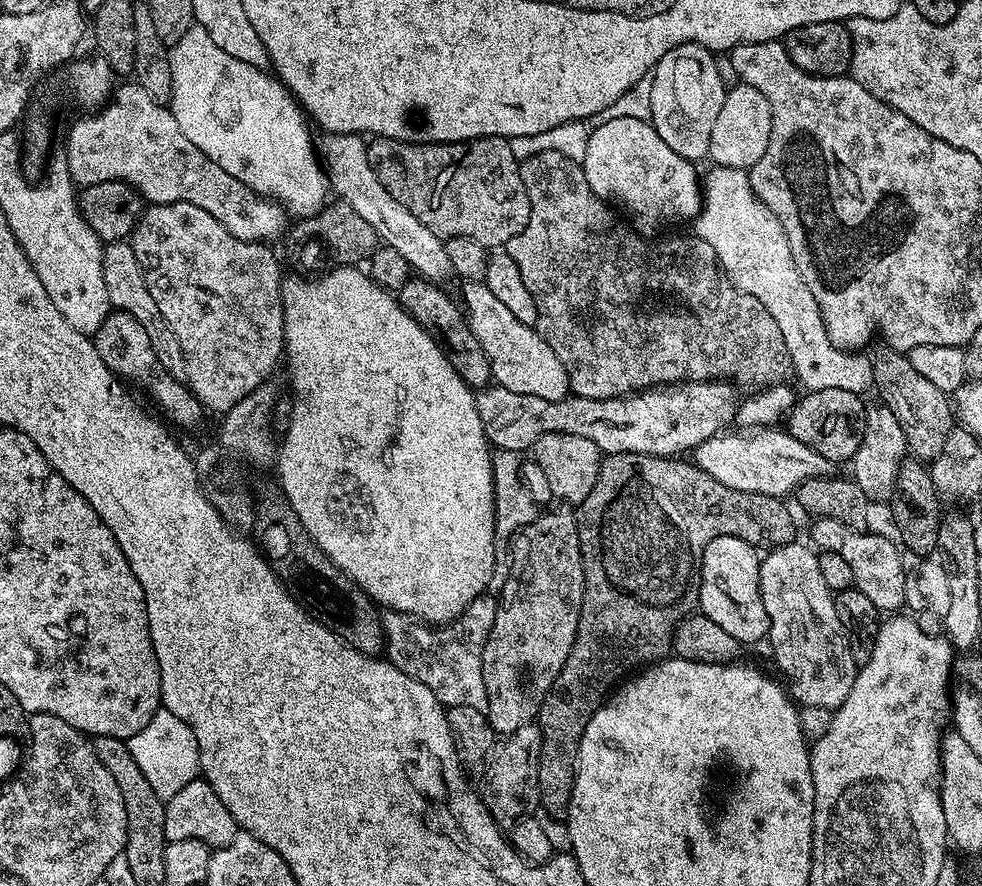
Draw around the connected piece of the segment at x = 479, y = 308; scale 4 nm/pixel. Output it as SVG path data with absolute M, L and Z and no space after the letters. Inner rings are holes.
M468 282L463 285L462 308L468 318L470 330L482 342L486 358L490 358L493 381L514 394L534 394L534 398L563 400L569 395L568 375L558 362L558 354L540 337L533 325L518 322L514 313L488 289L483 282Z

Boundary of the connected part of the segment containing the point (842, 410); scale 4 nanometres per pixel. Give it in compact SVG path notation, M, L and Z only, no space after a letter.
M850 390L805 391L797 399L786 417L786 430L798 442L818 450L822 458L832 461L833 465L851 461L864 437L864 414L866 404L861 397Z

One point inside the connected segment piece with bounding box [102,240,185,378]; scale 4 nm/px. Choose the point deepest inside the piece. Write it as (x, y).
(126, 287)

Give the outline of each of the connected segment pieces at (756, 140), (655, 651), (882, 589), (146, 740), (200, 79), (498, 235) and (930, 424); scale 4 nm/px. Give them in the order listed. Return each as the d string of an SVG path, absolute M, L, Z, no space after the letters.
M743 82L729 87L711 131L708 151L711 163L722 168L750 170L766 152L772 126L772 107L760 91Z
M613 452L605 455L600 461L598 478L594 482L594 490L586 494L586 498L578 505L576 512L576 525L578 526L578 538L582 550L582 566L584 567L584 601L582 602L582 614L578 618L578 630L574 638L574 646L570 650L570 658L562 666L554 686L546 694L544 705L540 708L538 723L542 734L542 754L538 762L538 782L540 783L540 808L549 817L563 817L570 806L572 797L572 783L576 777L576 755L582 742L582 734L590 722L590 718L604 703L606 697L613 691L612 680L619 681L645 666L651 666L667 657L672 652L672 634L676 625L687 616L697 611L700 602L700 563L704 557L704 547L714 538L719 536L741 536L747 542L760 550L781 548L783 544L793 543L796 536L796 520L792 517L790 509L784 505L785 501L779 496L767 496L766 494L746 494L746 490L730 490L718 482L718 478L710 478L704 470L695 463L686 464L682 458L669 458L666 456L647 456L637 452Z
M819 517L811 522L811 543L820 552L842 554L842 558L846 558L846 563L850 565L850 570L854 574L854 587L866 594L866 598L870 598L870 602L874 602L874 606L879 608L881 613L892 614L905 605L906 564L903 564L895 546L886 537L875 536L872 530L852 529L830 517Z
M159 711L126 741L130 754L134 754L134 762L142 769L142 774L150 781L150 786L154 789L154 794L158 798L167 802L182 790L190 782L194 782L201 775L200 751L198 742L194 738L194 730L178 714L170 714L166 711Z
M197 23L186 30L185 37L171 45L168 56L172 79L170 107L174 122L178 122L178 130L182 130L182 134L186 134L186 138L190 138L190 142L210 158L210 162L218 162L226 174L234 174L238 182L250 186L257 196L267 196L276 201L291 215L293 212L296 218L315 213L325 203L324 195L329 195L328 177L317 145L316 148L312 145L312 136L304 122L305 115L279 79L270 74L264 76L268 74L263 69L226 54L226 50L216 45L214 38L210 38L204 27Z
M377 136L368 144L370 166L378 174L378 182L390 190L397 202L402 202L422 226L434 230L442 238L461 236L474 238L489 250L503 249L530 222L530 198L522 182L520 161L510 154L508 140L502 136L483 136L477 140L459 140L453 144L411 144L409 140L395 140Z
M887 346L881 349L877 356L871 357L875 391L880 391L879 399L891 410L894 418L898 418L898 426L902 426L902 434L906 434L909 453L921 462L930 462L942 454L942 446L946 446L946 438L952 433L953 401L945 392L938 390L934 382L922 378L922 374L910 366L905 353L895 352Z

